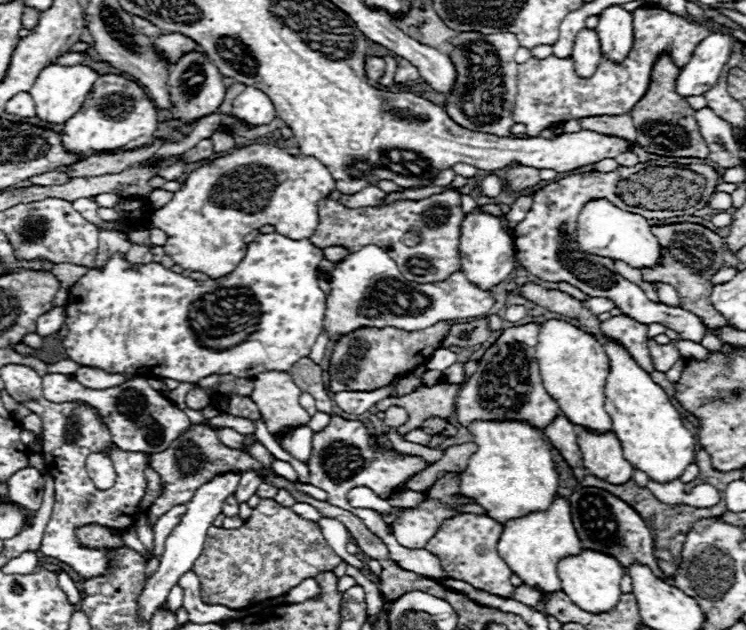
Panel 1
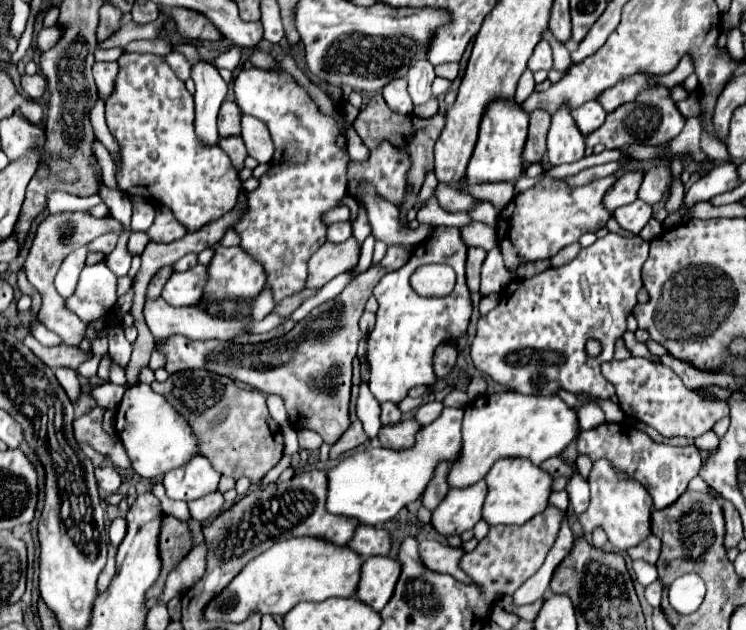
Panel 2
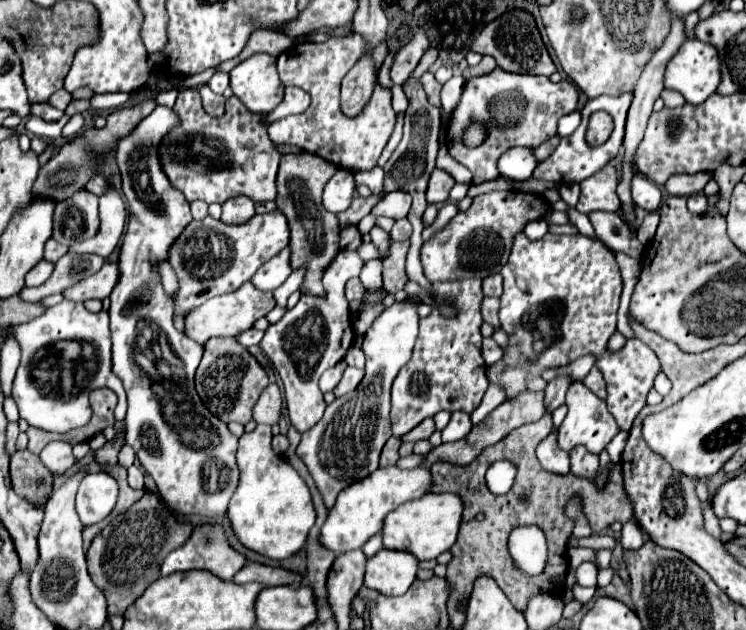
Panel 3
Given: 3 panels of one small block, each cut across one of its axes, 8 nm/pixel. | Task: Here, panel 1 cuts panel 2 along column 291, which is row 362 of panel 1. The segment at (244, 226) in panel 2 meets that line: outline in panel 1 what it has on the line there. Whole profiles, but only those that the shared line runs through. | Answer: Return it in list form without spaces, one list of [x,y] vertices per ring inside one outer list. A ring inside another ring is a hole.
[[[278,232],[260,234],[256,240],[252,240],[248,244],[248,252],[246,252],[244,260],[240,262],[240,266],[232,274],[216,278],[216,280],[208,278],[204,282],[196,282],[188,276],[176,274],[158,262],[138,266],[138,264],[128,264],[126,258],[122,258],[122,256],[114,256],[104,266],[104,270],[90,268],[90,272],[86,276],[82,276],[74,288],[70,288],[68,302],[66,302],[66,310],[68,310],[66,324],[70,328],[70,334],[62,340],[62,346],[68,354],[68,358],[80,366],[100,368],[110,374],[128,374],[128,376],[140,374],[140,376],[148,376],[148,378],[174,378],[178,382],[190,382],[190,384],[196,384],[200,378],[206,378],[210,374],[232,374],[236,378],[254,378],[260,372],[268,372],[268,370],[288,372],[288,368],[292,364],[296,364],[300,358],[306,358],[310,354],[312,346],[316,344],[318,334],[322,332],[322,318],[324,318],[324,310],[326,310],[326,300],[324,300],[324,290],[316,282],[316,270],[318,270],[318,264],[322,258],[324,258],[322,250],[318,246],[310,244],[308,240],[290,240]]]

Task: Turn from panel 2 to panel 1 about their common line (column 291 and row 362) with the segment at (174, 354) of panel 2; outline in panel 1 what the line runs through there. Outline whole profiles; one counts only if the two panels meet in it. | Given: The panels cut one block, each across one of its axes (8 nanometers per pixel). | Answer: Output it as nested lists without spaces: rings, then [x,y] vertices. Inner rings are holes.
[[[440,322],[424,330],[404,332],[398,328],[360,328],[348,336],[342,336],[332,352],[330,360],[330,390],[342,392],[344,388],[380,388],[380,384],[390,384],[398,372],[410,370],[426,362],[438,348],[444,334],[448,334],[450,324]]]

